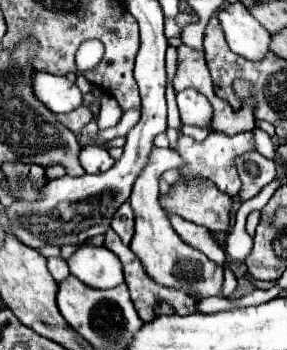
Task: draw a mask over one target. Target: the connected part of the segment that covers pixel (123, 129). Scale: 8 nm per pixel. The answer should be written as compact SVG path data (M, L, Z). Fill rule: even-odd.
M134 107L134 109L124 111L122 121L120 121L116 127L106 129L106 131L100 131L100 139L110 141L110 139L114 139L114 137L118 137L118 135L126 135L126 133L138 123L138 119L140 119L140 107Z

